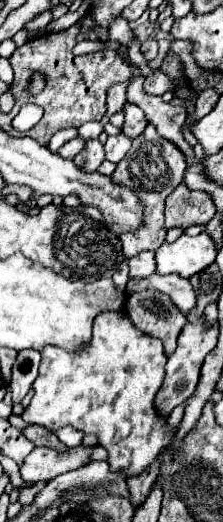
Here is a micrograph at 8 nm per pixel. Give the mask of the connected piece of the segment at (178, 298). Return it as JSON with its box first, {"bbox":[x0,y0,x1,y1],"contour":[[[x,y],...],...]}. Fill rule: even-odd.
{"bbox":[127,272,195,314],"contour":[[[155,272],[149,278],[141,278],[141,280],[139,278],[129,278],[129,282],[127,282],[127,294],[141,292],[141,290],[151,290],[151,288],[167,294],[183,314],[189,312],[195,306],[193,286],[189,284],[187,278],[181,278],[179,274],[161,276],[161,274]]]}

